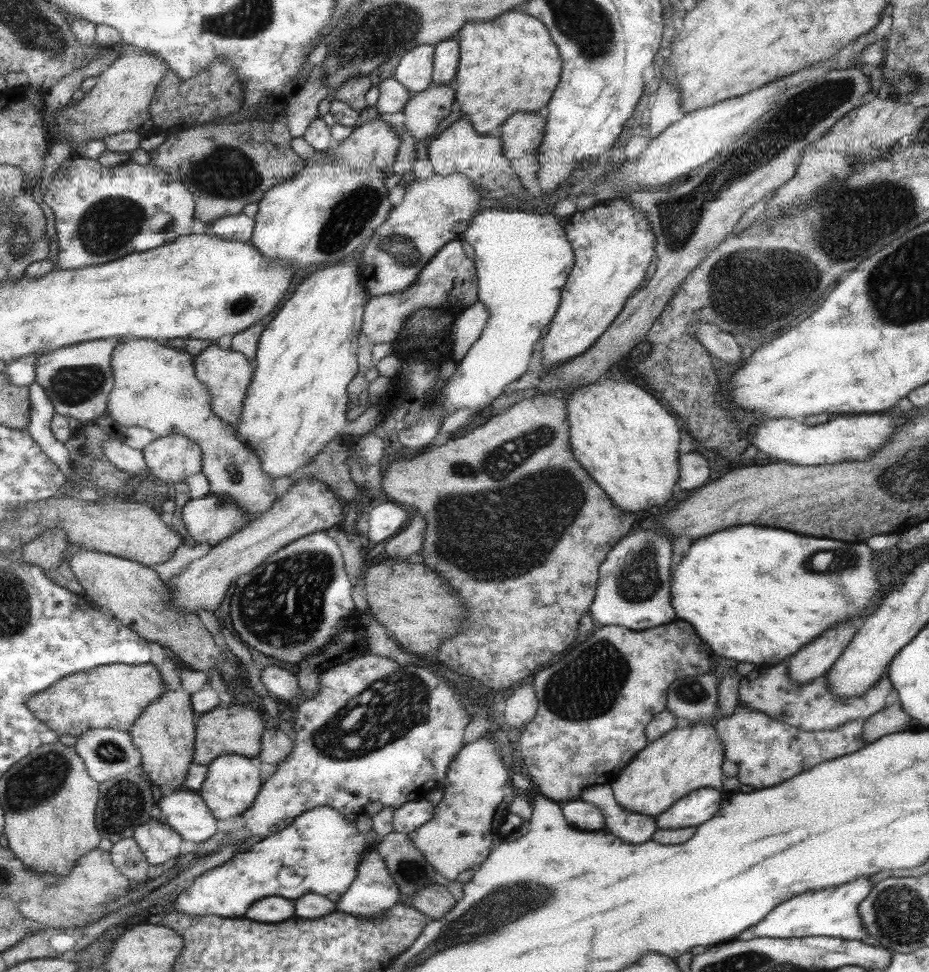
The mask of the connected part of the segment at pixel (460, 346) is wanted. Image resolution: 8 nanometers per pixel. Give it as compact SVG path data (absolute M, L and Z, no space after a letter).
M481 302L469 306L455 318L453 322L453 358L455 360L461 360L465 356L465 350L479 338L487 318L489 318L489 312Z

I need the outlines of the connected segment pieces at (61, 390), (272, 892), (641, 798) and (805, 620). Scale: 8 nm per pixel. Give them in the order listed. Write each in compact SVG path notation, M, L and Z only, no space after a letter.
M123 339L91 340L60 348L41 355L36 362L36 382L47 388L56 412L84 424L99 419L107 412L109 396L115 386L111 361L115 347Z
M329 806L313 808L300 816L301 818L295 817L285 830L273 834L267 840L262 838L261 842L254 843L250 848L239 852L235 860L229 858L227 862L204 871L198 878L195 878L190 887L175 896L171 909L188 914L188 916L212 914L223 918L237 918L243 917L248 906L262 898L283 897L296 900L307 892L324 896L336 903L355 881L362 854L374 848L378 843L378 838L373 829L366 833L359 833L354 822L346 821L345 817Z
M700 722L687 725L681 723L663 737L648 743L620 771L618 779L610 785L615 803L623 810L635 814L657 817L667 811L679 798L688 792L713 787L721 790L721 764L725 758L725 747L717 741L713 724Z
M724 528L717 534L714 532L711 536L692 541L691 550L675 568L673 606L677 606L677 618L693 622L697 634L701 634L701 638L713 646L713 654L731 658L735 662L763 666L786 662L802 646L816 640L840 622L857 618L869 610L873 600L886 595L871 566L871 560L877 558L877 550L873 550L869 542L837 542L829 538L797 536L779 528Z

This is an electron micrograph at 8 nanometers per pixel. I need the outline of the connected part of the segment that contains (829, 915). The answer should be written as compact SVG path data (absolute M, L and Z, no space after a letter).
M860 877L853 882L846 882L839 886L832 886L832 888L826 888L825 890L805 892L799 894L788 901L782 902L777 905L775 909L767 914L763 921L758 922L757 925L753 925L749 929L745 929L743 933L739 934L738 938L741 941L746 941L751 938L803 938L810 936L826 936L837 937L845 940L856 941L869 941L868 934L866 934L864 925L861 922L860 915L857 912L857 905L868 895L868 892L872 889L873 885L870 885L868 879L871 877Z

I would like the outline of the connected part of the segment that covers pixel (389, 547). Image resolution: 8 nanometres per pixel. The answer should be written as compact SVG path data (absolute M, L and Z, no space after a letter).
M412 510L409 526L405 527L385 545L385 552L390 559L417 560L422 549L427 523L416 510Z

